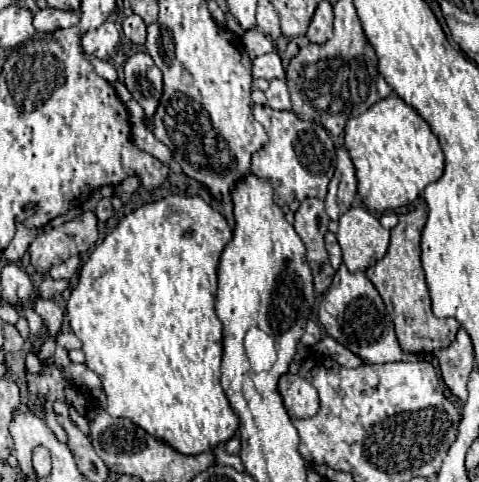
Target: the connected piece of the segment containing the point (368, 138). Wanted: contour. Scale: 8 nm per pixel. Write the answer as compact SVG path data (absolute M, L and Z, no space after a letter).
M395 93L371 105L363 115L347 121L345 149L355 165L359 195L365 207L375 213L413 203L429 183L443 175L445 167L443 149L429 123Z

